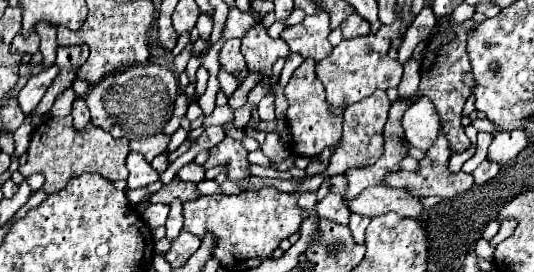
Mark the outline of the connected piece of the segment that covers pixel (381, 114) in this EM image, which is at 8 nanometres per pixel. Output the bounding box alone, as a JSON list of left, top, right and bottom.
[326,90,388,176]

